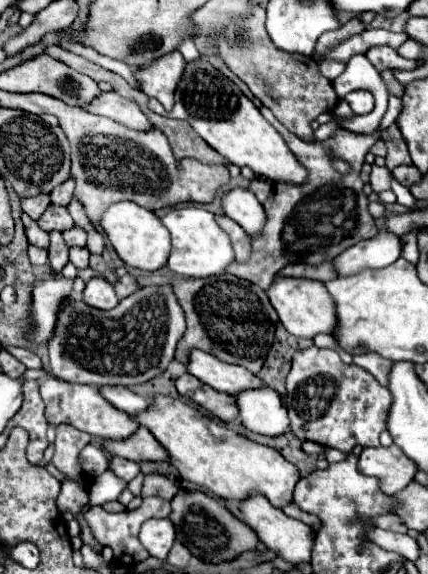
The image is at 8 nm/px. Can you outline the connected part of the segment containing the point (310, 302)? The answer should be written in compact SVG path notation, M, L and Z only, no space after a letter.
M275 279L267 295L271 299L271 305L279 313L281 323L291 335L299 339L313 339L319 333L335 335L339 331L335 301L323 283L309 279Z

